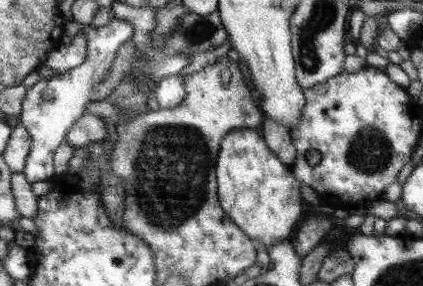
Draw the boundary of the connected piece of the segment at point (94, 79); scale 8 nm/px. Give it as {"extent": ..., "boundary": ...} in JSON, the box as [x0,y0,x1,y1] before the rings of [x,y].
{"extent":[19,18,134,185],"boundary":[[[113,18],[106,25],[97,28],[88,25],[83,29],[86,33],[84,61],[78,67],[68,69],[61,76],[38,80],[24,93],[19,118],[20,124],[26,128],[30,139],[32,139],[23,168],[24,178],[30,185],[42,183],[55,177],[52,165],[54,150],[60,143],[66,141],[66,133],[69,133],[70,126],[82,117],[86,104],[96,98],[94,93],[97,91],[98,85],[101,85],[102,77],[109,73],[117,50],[120,49],[122,43],[131,39],[134,31],[132,24],[122,18]]]}

